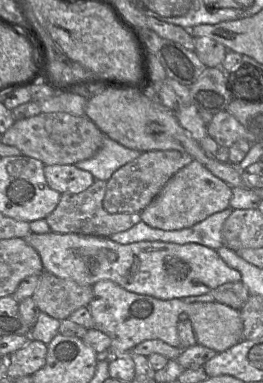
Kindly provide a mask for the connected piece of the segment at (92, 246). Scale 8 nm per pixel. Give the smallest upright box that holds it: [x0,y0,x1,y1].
[23,232,241,300]

